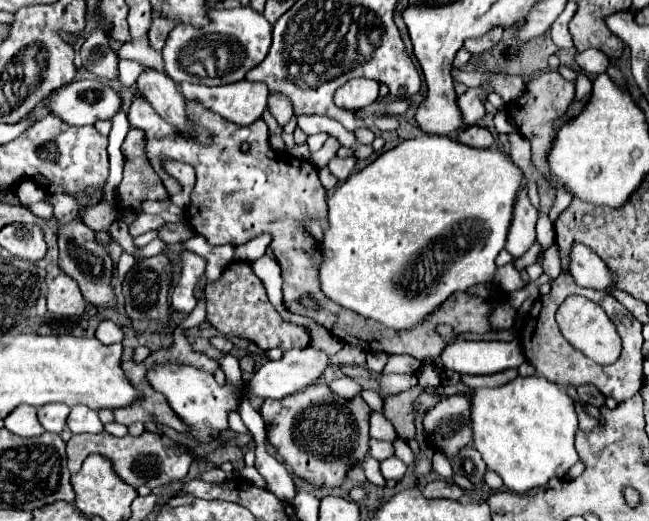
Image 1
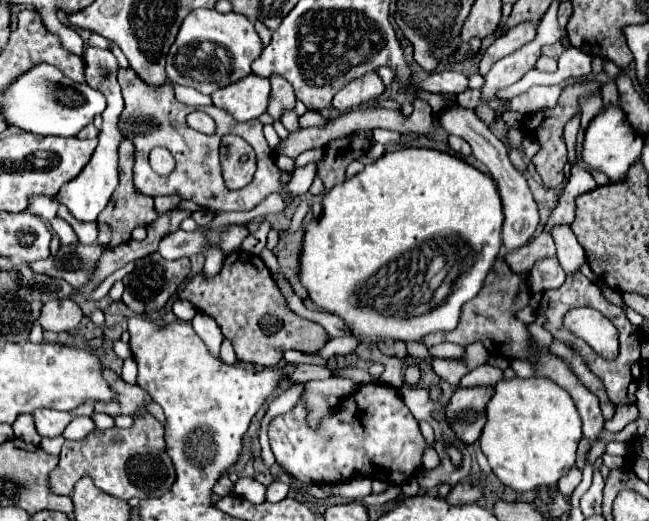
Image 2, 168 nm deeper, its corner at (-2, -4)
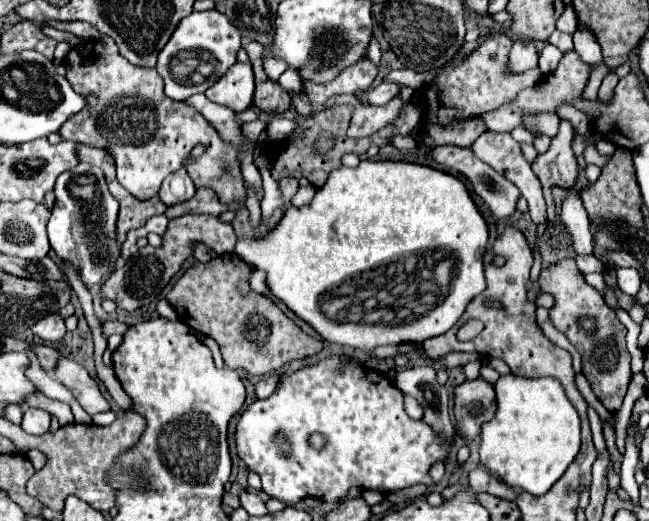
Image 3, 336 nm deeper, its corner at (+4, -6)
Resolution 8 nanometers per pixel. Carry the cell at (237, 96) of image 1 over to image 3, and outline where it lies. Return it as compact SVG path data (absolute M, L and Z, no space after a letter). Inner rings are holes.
M236 62L228 72L204 92L212 102L234 112L248 110L254 96L254 74L250 62Z

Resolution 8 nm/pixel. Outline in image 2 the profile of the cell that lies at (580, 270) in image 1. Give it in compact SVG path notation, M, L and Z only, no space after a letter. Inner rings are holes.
M554 226L552 228L552 236L556 242L556 258L560 260L560 266L564 268L564 272L568 276L572 276L574 272L580 272L580 266L586 264L586 256L584 256L584 248L578 244L578 240L574 238L574 232L570 230L570 226Z

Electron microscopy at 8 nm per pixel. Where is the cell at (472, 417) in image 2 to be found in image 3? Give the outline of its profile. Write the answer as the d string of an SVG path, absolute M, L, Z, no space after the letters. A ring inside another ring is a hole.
M476 378L456 386L454 414L458 420L458 430L470 440L478 438L482 424L492 420L496 414L494 384Z

